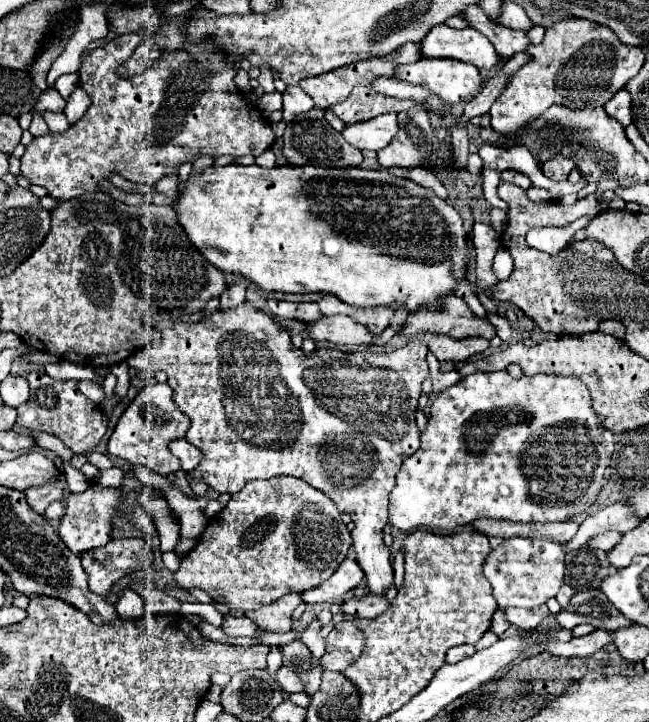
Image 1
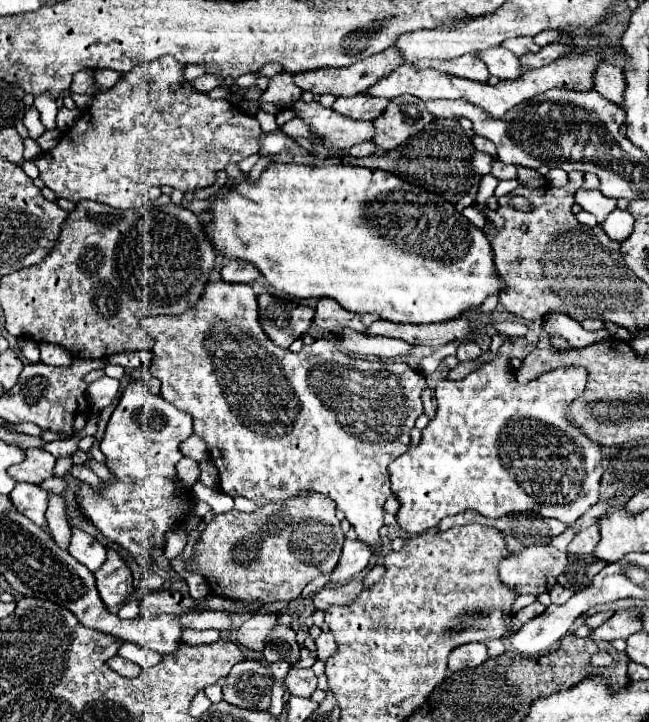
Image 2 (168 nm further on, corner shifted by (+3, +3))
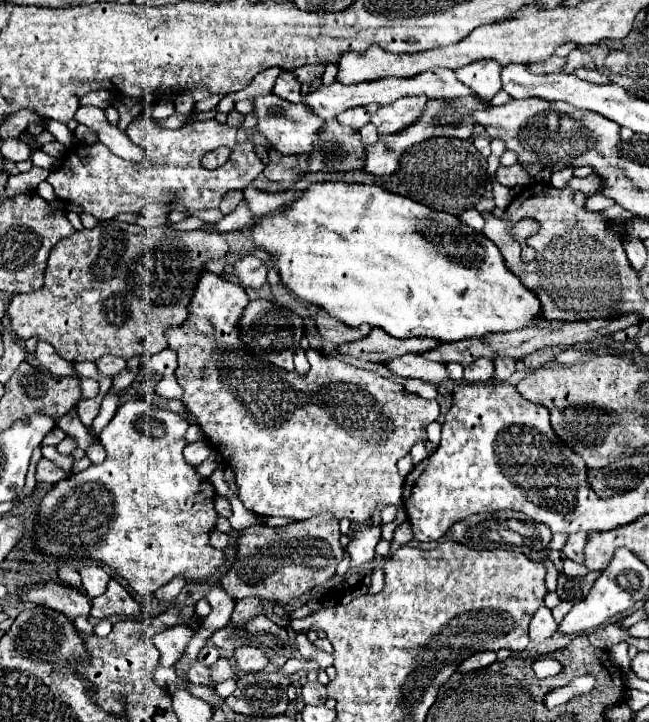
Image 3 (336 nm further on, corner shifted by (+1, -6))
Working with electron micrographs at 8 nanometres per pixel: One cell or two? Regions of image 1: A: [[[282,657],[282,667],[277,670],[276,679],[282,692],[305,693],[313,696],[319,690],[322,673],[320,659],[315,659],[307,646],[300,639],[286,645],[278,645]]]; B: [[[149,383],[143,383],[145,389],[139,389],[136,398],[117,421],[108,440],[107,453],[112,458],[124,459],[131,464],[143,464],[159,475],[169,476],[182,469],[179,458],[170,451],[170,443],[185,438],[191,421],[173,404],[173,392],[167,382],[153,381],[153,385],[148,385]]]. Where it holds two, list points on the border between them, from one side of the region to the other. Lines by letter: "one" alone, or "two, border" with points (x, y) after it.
A: two, border (283, 666), (290, 668), (298, 676), (305, 684), (306, 691)
B: one

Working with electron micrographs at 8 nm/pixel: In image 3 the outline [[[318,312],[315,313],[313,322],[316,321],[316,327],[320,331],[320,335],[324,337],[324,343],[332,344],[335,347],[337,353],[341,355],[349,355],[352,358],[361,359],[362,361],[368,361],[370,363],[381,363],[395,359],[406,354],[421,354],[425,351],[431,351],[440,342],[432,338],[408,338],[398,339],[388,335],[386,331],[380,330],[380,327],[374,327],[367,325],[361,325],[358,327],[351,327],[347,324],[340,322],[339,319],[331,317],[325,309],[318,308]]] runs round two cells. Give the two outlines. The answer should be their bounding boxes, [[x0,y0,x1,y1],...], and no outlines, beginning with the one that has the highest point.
[[313,308,372,347],[337,327,440,363]]

